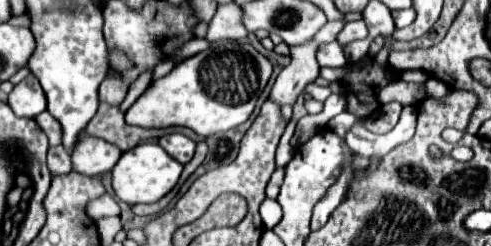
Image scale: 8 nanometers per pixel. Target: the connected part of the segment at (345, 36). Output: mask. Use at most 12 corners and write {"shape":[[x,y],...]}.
{"shape":[[351,21],[343,27],[337,41],[345,47],[355,39],[367,37],[363,21]]}

